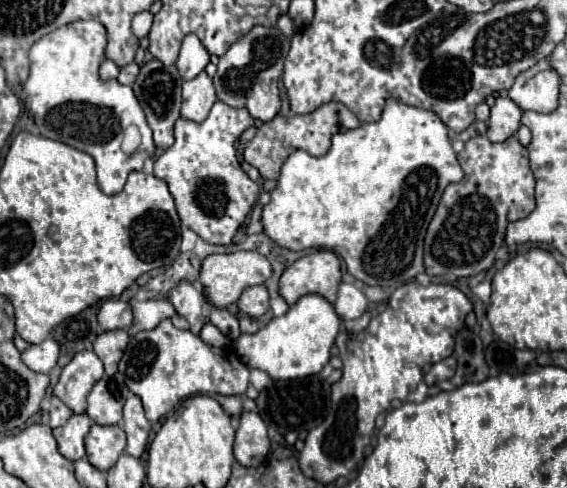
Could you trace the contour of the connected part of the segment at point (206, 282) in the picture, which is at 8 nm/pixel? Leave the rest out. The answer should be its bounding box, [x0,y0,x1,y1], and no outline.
[200,251,272,307]

